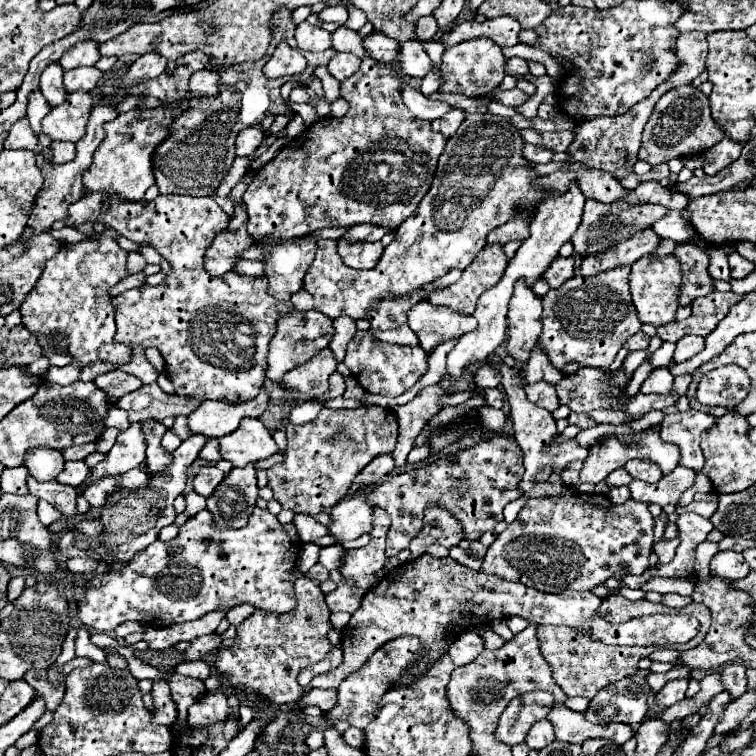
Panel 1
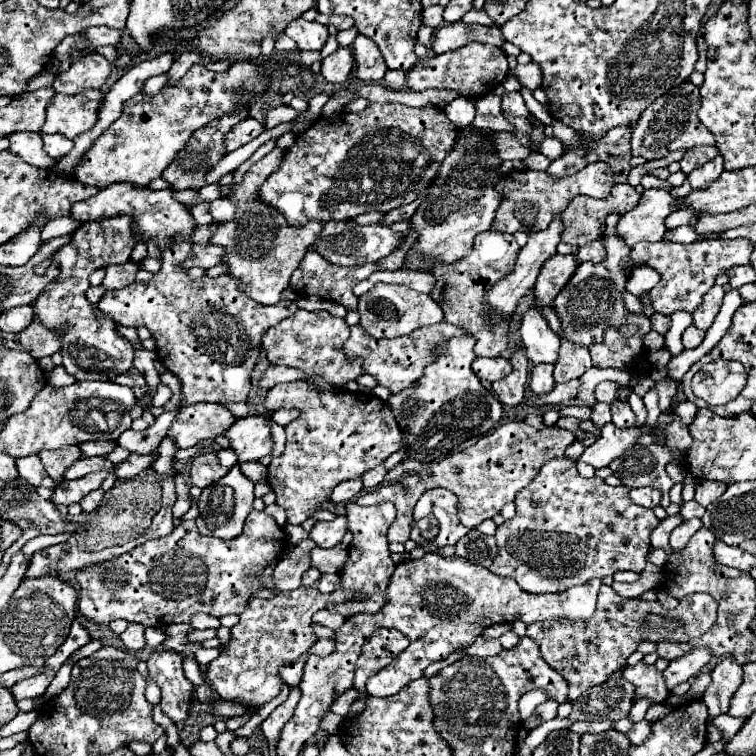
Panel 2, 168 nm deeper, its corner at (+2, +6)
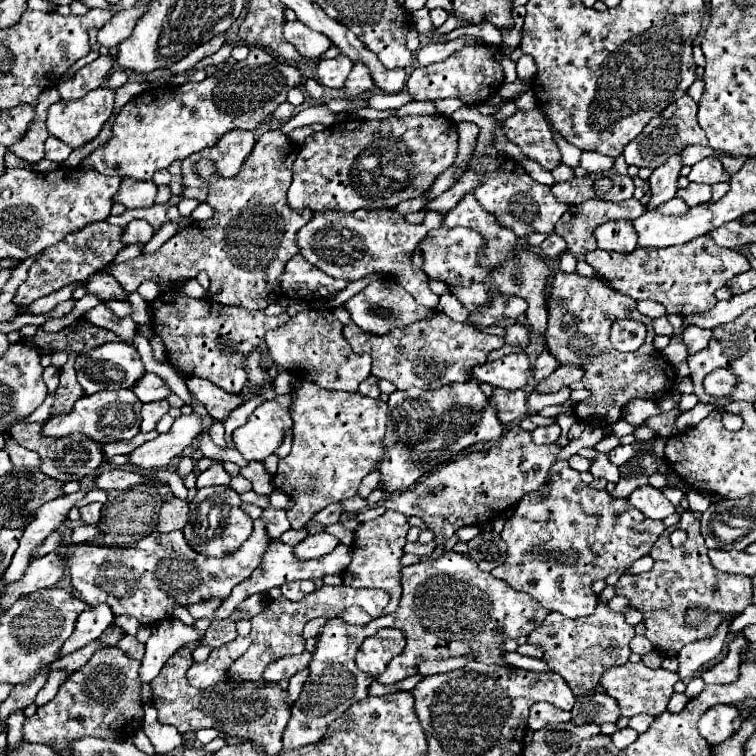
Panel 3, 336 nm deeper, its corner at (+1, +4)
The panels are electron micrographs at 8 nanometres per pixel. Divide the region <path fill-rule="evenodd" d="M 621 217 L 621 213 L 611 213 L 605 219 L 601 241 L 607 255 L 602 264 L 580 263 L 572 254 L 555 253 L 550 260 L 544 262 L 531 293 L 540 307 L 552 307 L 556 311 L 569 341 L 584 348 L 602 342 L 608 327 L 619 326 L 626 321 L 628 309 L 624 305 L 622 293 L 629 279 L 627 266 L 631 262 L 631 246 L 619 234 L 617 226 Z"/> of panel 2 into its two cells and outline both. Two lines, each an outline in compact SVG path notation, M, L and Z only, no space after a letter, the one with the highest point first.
M611 213L605 219L601 241L607 255L602 264L580 263L569 284L562 289L554 301L553 310L562 322L565 336L569 341L584 348L602 342L608 327L619 326L626 321L628 309L624 305L622 293L629 279L627 266L630 266L631 262L629 256L631 246L619 234L617 226L621 217L623 217L621 213Z
M558 253L544 262L531 293L540 307L553 308L556 296L569 284L579 264L576 256L559 255Z

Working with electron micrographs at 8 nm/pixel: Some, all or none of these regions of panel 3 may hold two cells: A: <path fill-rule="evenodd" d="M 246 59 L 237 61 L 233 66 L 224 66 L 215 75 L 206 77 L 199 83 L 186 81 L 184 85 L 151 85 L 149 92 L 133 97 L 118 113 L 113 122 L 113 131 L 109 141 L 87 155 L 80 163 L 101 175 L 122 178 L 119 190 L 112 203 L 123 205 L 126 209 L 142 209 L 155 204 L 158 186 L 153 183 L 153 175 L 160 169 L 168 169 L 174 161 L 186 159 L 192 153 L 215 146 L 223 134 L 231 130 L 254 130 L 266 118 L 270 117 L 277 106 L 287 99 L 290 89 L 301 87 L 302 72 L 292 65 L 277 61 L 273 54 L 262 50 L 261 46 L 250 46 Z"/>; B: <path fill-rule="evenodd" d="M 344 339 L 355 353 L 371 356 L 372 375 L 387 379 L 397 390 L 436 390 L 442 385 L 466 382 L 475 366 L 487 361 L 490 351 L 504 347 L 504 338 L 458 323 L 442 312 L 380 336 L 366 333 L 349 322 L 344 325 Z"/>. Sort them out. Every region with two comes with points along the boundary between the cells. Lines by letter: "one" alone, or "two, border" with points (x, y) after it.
A: two, border (122, 178), (130, 176), (138, 180), (151, 180)
B: one

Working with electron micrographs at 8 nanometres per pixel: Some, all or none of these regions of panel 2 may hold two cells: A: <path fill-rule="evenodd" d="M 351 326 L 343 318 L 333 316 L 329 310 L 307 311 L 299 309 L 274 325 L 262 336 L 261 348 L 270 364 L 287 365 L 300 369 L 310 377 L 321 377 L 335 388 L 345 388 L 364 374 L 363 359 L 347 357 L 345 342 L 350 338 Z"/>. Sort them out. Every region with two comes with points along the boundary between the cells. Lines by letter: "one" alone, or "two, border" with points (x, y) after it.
A: one

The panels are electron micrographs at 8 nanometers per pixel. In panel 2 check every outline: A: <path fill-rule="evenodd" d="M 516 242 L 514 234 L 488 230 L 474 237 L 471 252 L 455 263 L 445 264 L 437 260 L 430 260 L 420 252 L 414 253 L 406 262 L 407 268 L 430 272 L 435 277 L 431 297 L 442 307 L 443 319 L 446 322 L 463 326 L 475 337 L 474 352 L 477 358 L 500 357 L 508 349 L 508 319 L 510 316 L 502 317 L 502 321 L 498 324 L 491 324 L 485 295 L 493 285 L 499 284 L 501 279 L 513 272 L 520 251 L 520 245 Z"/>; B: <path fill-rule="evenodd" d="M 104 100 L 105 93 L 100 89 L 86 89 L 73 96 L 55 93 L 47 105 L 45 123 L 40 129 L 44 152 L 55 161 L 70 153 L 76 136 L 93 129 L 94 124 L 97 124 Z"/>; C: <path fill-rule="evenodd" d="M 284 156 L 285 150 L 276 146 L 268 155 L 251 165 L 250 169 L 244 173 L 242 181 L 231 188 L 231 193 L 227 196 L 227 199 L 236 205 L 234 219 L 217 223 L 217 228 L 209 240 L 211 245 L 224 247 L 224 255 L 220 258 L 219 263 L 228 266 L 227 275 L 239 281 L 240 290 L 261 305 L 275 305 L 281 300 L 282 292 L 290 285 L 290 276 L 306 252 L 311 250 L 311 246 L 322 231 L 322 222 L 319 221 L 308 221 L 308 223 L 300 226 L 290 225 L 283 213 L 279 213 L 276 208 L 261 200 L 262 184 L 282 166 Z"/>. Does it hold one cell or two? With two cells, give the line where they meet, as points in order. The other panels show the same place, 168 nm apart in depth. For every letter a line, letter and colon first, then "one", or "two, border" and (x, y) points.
A: one
B: two, border (41, 134), (59, 133), (72, 140)
C: one

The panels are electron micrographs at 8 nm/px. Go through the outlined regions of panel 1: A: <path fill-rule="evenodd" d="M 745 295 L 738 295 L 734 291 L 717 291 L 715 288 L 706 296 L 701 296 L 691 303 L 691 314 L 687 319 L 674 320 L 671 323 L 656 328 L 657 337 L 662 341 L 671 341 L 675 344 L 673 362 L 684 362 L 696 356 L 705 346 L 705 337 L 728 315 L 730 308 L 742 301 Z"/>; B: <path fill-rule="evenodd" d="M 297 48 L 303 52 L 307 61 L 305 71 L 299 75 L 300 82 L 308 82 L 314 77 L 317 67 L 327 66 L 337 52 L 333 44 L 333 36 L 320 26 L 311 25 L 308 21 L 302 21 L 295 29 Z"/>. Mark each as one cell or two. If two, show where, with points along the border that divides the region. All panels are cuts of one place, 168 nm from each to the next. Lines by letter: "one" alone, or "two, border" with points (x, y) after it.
A: two, border (704, 338), (696, 334), (685, 334), (675, 344)
B: two, border (331, 47), (319, 52), (303, 52)

